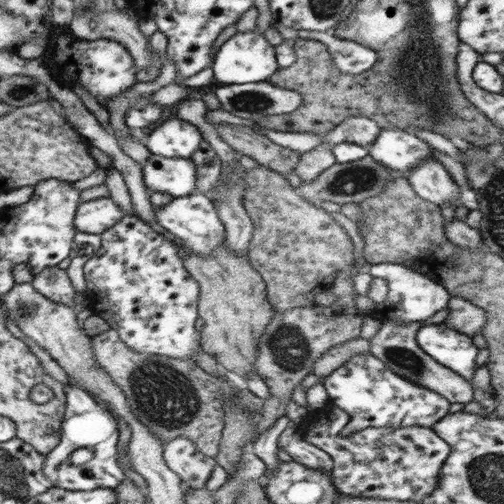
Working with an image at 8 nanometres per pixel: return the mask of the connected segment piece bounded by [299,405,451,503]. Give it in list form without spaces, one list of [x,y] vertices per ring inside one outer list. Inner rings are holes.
[[[333,405],[322,418],[316,418],[305,425],[299,434],[304,442],[328,453],[334,461],[330,472],[333,486],[346,495],[376,499],[394,499],[421,503],[440,481],[440,467],[451,454],[451,446],[436,435],[431,428],[408,426],[407,428],[366,428],[346,435],[344,429],[350,422],[350,415],[344,409]]]

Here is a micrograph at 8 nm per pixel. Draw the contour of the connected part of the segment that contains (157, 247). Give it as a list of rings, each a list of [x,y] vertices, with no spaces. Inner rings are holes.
[[[134,214],[124,215],[100,236],[100,248],[83,266],[85,284],[89,291],[86,296],[93,312],[101,316],[111,329],[118,331],[120,339],[136,352],[196,362],[196,352],[201,347],[200,332],[194,327],[199,316],[197,306],[200,286],[184,267],[177,245],[160,232],[154,232]]]

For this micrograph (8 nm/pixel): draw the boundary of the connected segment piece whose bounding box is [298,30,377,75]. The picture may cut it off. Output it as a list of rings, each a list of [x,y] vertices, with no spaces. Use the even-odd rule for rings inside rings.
[[[298,30],[298,38],[313,39],[328,47],[332,59],[340,71],[348,74],[360,74],[370,70],[377,61],[376,51],[362,46],[352,40],[336,38],[333,32],[316,32],[316,30]]]

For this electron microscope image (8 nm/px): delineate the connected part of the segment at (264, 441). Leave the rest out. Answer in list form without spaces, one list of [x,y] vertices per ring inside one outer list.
[[[284,414],[282,418],[278,418],[275,424],[266,430],[265,434],[258,436],[258,440],[254,442],[250,452],[258,455],[260,460],[266,464],[267,470],[276,470],[278,464],[282,464],[282,460],[278,457],[278,436],[282,435],[282,432],[288,428],[290,420],[287,414]]]

